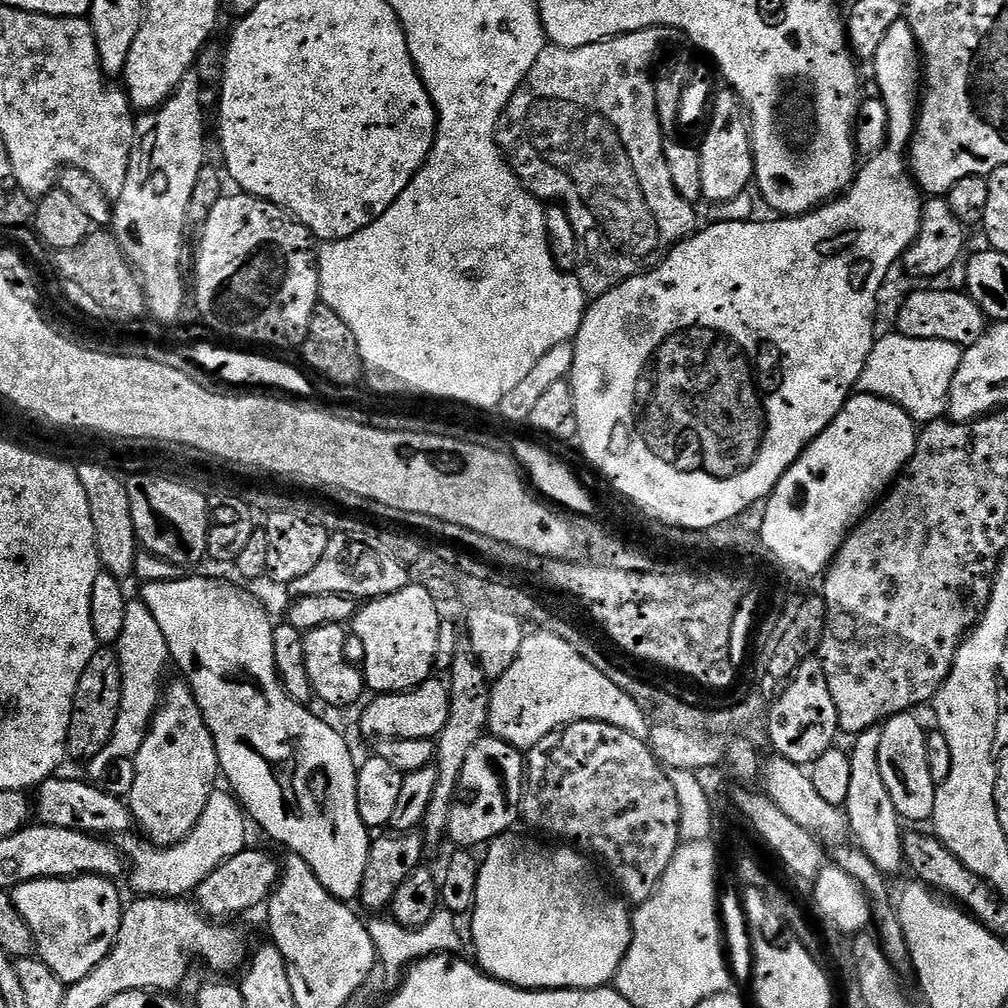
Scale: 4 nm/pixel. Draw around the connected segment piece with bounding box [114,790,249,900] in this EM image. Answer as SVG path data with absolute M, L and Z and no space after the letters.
M213 791L206 802L206 810L202 810L202 818L198 818L192 833L174 846L157 848L138 834L121 834L115 837L116 851L126 857L126 881L136 891L137 897L161 900L191 897L196 887L206 882L206 878L210 878L210 874L214 874L214 870L218 870L222 862L245 851L249 821L235 795L231 791L223 791Z

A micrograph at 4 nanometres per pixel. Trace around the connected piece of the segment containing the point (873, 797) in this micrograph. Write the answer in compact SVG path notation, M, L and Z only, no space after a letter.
M868 728L861 732L859 736L851 741L852 748L848 752L850 758L850 790L846 793L846 802L844 803L844 813L848 815L848 831L855 847L870 858L870 862L884 873L885 877L892 878L900 868L905 867L904 845L902 837L902 821L898 810L894 810L894 802L890 799L890 792L886 790L886 784L882 782L882 772L878 770L878 742L882 740L880 728Z

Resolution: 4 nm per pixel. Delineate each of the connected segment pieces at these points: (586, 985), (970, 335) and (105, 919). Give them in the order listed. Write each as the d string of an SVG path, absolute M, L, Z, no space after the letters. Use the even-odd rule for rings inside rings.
M512 835L492 841L484 860L482 856L479 861L476 907L470 913L475 963L493 980L525 990L587 990L611 985L632 941L629 905L623 899L615 900L600 885L592 873L593 861L583 851L572 846L551 848Z
M936 288L933 292L912 292L900 304L896 312L895 331L906 338L922 338L923 340L941 340L942 342L954 342L961 346L967 346L978 342L982 334L987 332L990 321L982 309L968 296L967 291L951 292L948 288Z
M72 876L69 880L31 880L11 889L18 914L32 931L38 958L65 986L86 978L110 954L120 929L120 892L105 876Z

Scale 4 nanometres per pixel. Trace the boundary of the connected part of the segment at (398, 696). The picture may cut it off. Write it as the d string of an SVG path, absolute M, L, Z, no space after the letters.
M430 678L422 682L418 687L411 688L408 692L386 692L373 695L363 705L364 713L360 716L360 728L366 735L372 736L376 740L389 740L390 738L422 738L423 740L432 740L440 735L442 726L446 726L446 714L450 710L448 700L448 686L443 679Z

